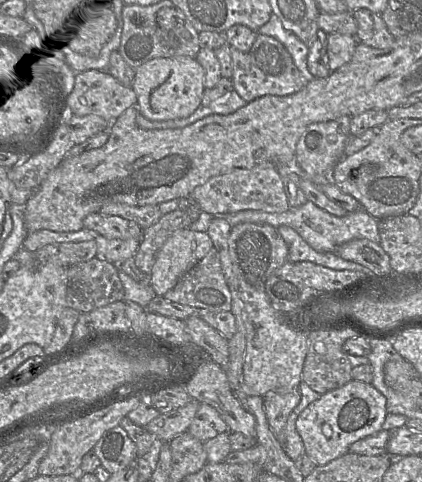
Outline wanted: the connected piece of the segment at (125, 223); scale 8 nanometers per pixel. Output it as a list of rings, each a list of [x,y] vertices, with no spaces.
[[[99,212],[88,214],[83,220],[83,226],[107,239],[141,240],[144,231],[131,220],[120,216],[102,215]]]

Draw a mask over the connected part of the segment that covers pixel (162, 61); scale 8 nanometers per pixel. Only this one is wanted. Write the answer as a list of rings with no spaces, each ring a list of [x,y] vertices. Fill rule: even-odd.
[[[188,56],[151,59],[137,69],[132,88],[137,96],[137,110],[152,121],[181,119],[201,106],[205,71],[196,58]]]

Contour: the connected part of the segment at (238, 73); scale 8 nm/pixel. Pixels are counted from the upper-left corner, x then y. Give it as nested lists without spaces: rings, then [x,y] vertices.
[[[258,34],[248,52],[231,48],[234,90],[247,103],[266,95],[286,96],[300,91],[307,81],[285,46],[272,36]]]

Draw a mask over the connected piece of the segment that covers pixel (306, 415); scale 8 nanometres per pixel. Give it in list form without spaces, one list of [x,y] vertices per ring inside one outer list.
[[[352,379],[309,404],[297,418],[296,430],[305,454],[317,466],[324,466],[345,455],[351,444],[381,431],[387,414],[385,396],[372,384]]]

